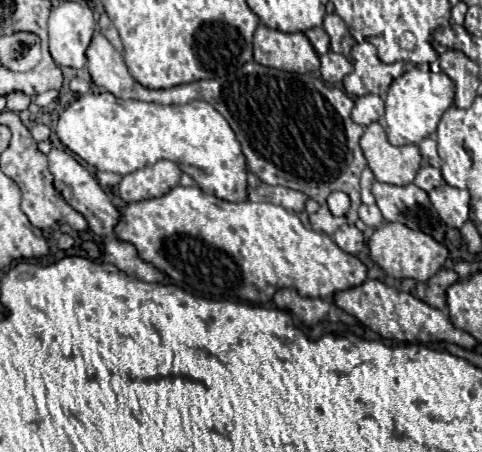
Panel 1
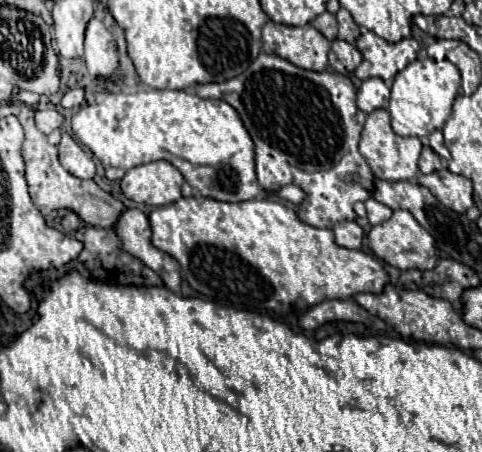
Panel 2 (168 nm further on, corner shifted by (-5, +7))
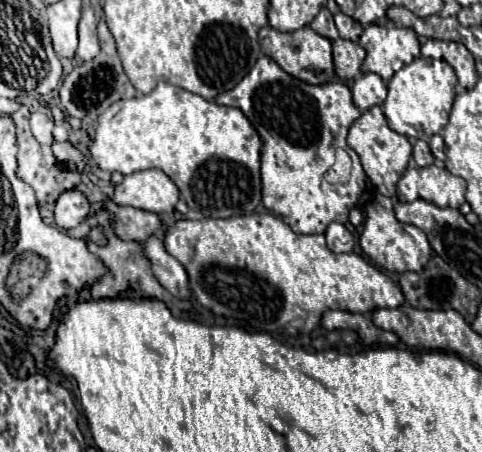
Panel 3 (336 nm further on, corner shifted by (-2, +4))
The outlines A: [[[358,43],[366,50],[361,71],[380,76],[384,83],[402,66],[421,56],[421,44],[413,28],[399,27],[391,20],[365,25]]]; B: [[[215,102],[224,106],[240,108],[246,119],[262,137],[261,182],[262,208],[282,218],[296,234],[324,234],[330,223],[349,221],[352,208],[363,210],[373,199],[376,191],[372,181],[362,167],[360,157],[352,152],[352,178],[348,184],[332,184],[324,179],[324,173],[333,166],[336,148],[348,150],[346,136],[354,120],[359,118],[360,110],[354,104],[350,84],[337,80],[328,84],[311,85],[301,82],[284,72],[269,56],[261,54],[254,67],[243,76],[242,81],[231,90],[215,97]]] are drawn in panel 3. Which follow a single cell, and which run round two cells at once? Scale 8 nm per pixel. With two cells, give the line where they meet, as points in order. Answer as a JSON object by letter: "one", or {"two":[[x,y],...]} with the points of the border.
{"A":"one","B":"one"}

